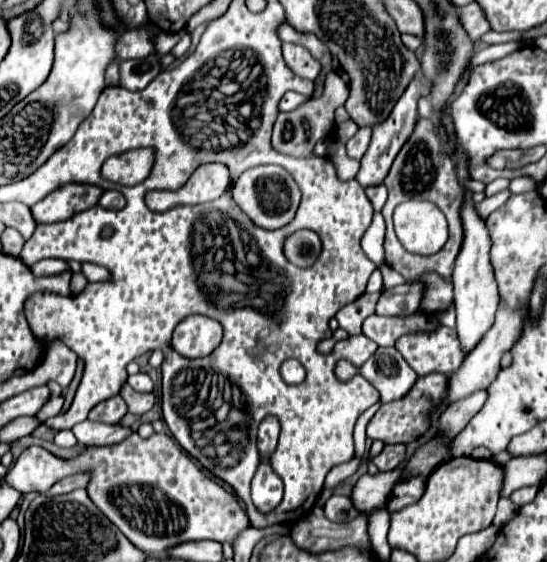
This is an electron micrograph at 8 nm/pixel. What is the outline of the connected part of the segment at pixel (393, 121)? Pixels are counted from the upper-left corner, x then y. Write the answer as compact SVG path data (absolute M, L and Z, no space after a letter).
M415 78L409 88L401 94L401 98L397 100L397 104L393 106L393 112L387 116L387 120L383 120L381 124L373 126L373 136L371 136L371 144L365 152L365 156L361 158L361 168L359 168L359 174L355 176L357 182L367 188L367 186L377 186L385 180L397 152L401 150L401 146L405 144L405 140L411 136L413 132L413 126L415 126L415 120L417 120L417 98L419 96L427 96L429 94L429 82L425 82L425 78Z

